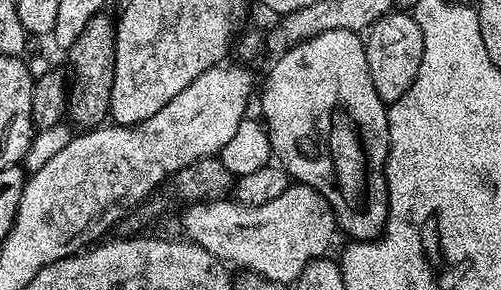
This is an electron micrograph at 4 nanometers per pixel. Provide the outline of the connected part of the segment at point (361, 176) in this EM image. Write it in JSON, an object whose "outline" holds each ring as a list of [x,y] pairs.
{"outline":[[[326,30],[317,36],[310,37],[309,40],[294,45],[286,52],[279,53],[275,60],[276,65],[269,70],[268,77],[264,80],[264,92],[259,93],[262,110],[264,111],[262,120],[268,130],[273,157],[295,183],[310,186],[324,195],[326,202],[330,202],[330,206],[334,210],[336,223],[343,235],[345,232],[346,235],[352,236],[348,238],[353,241],[377,239],[380,233],[383,232],[384,223],[388,217],[388,187],[384,177],[384,167],[388,157],[388,110],[384,100],[378,96],[378,92],[374,88],[374,82],[371,80],[371,72],[367,66],[365,41],[355,32]]]}

